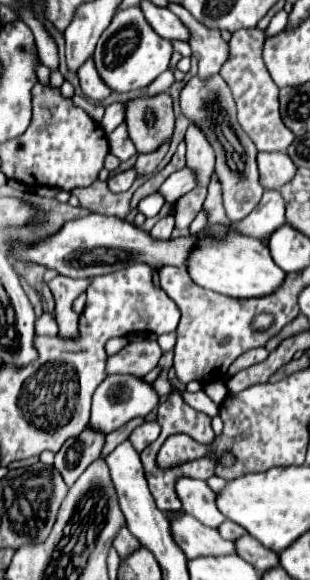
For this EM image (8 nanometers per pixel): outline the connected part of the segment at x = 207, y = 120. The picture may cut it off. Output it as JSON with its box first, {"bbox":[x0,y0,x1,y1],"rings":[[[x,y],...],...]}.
{"bbox":[180,75,262,221],"rings":[[[220,75],[212,77],[192,77],[182,93],[180,93],[180,109],[188,117],[192,125],[202,129],[210,145],[216,153],[216,175],[222,183],[222,197],[224,197],[224,209],[230,221],[240,221],[246,217],[262,199],[262,185],[258,183],[258,169],[256,169],[256,145],[246,135],[246,131],[238,125],[236,119],[236,103],[232,97],[230,87],[226,81],[222,81]]]}

